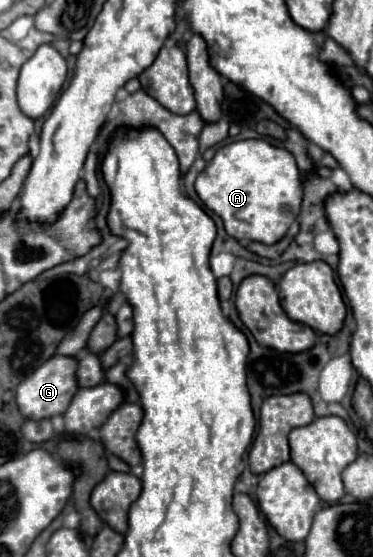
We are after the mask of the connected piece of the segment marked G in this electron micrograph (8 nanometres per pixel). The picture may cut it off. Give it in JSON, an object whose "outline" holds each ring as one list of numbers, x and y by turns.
{"outline":[[54,355,52,359,48,359,44,365,40,365,40,369,32,371,16,389,16,405,20,409,20,413,24,417,30,417,34,421,42,421,42,419,50,419,54,415,62,415,74,393,78,391,78,383,76,383,76,365,78,361,74,357,62,357,62,355]]}

